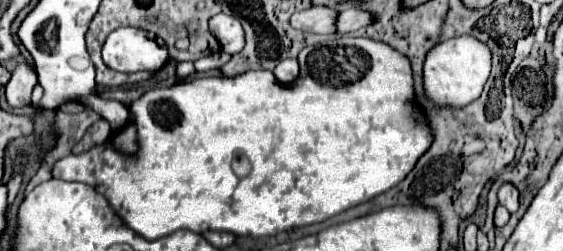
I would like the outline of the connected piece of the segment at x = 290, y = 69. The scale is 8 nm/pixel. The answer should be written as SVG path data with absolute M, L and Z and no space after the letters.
M286 58L274 68L274 76L282 84L292 84L298 78L298 60L296 58Z

